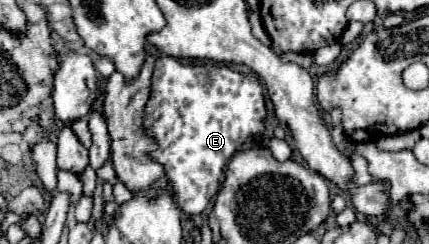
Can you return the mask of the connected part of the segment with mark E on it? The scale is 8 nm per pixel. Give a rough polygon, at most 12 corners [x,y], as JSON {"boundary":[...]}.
{"boundary":[[157,58],[141,120],[185,214],[265,134],[257,74]]}

